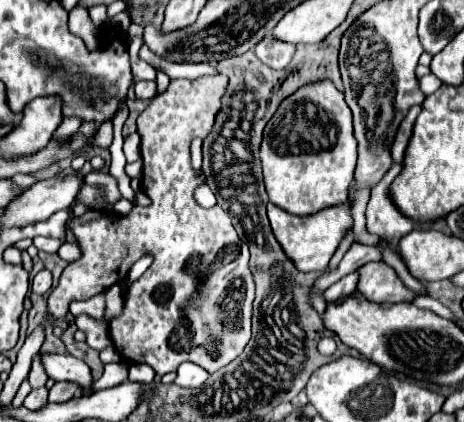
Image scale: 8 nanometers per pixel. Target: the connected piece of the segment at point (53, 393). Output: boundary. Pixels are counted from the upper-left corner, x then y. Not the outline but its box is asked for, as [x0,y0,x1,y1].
[48,382,80,402]

